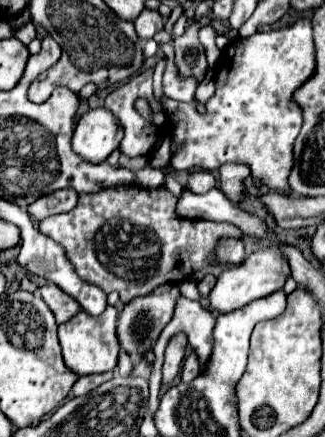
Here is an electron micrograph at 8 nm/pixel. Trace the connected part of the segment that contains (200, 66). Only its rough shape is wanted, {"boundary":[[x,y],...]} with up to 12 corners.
{"boundary":[[209,19],[193,21],[173,39],[181,75],[205,75],[205,49],[197,37]]}

